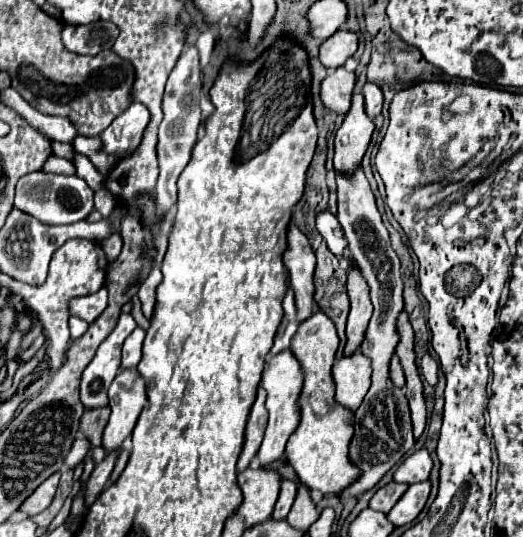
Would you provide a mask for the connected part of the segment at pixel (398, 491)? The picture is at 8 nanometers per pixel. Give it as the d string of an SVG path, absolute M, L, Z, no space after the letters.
M389 482L389 484L381 486L381 488L373 494L373 498L369 500L369 508L387 514L387 512L395 506L395 502L405 494L405 490L407 490L407 484Z

